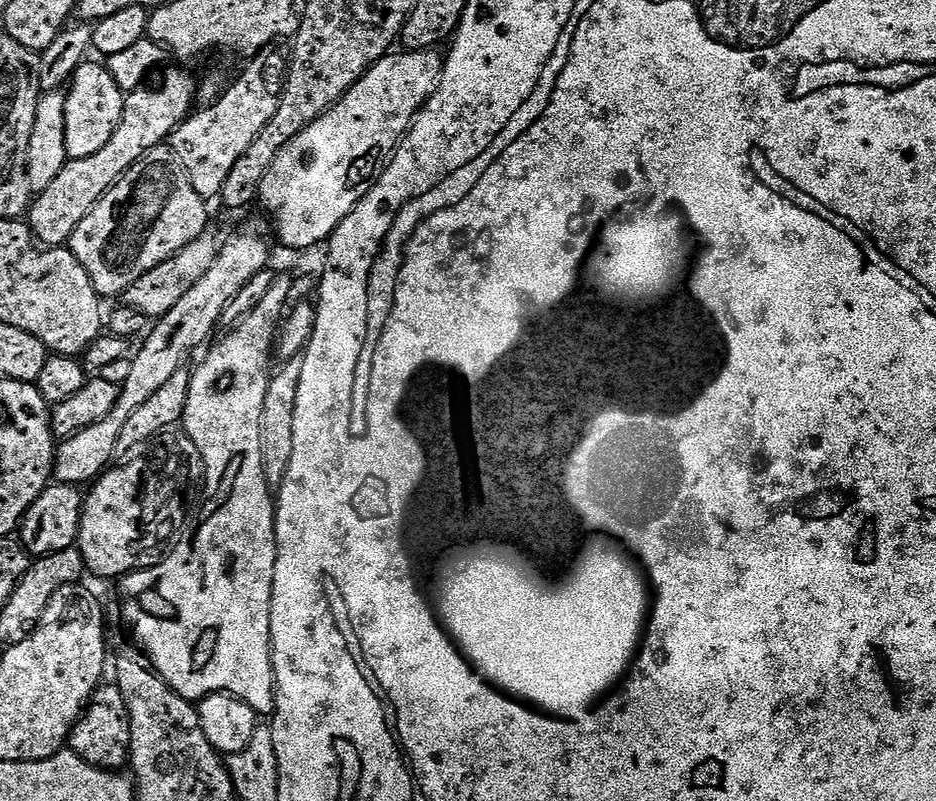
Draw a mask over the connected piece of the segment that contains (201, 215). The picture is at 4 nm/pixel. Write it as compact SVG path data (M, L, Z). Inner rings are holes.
M161 146L150 151L137 164L130 166L126 174L107 194L96 203L94 210L78 222L70 241L70 251L86 270L90 282L102 298L108 296L123 297L125 290L134 286L142 274L154 270L162 262L166 262L176 252L190 246L209 227L208 208L205 197L190 186L190 178L173 154L171 147Z

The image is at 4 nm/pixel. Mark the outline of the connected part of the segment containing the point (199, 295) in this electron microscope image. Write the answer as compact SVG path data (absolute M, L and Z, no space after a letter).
M252 228L234 233L225 244L223 241L219 245L210 270L206 270L206 274L202 274L202 278L198 278L198 282L194 282L194 286L190 286L188 293L176 303L174 310L159 317L143 337L144 345L137 350L136 356L134 352L131 357L130 378L120 385L114 410L110 410L102 422L94 422L94 426L86 426L86 430L78 430L78 434L57 443L54 476L59 483L88 486L108 471L117 459L118 438L134 410L141 408L157 390L162 390L162 386L170 382L170 378L174 378L174 374L178 374L180 368L189 363L188 355L195 348L203 349L209 343L208 335L217 331L222 310L226 310L230 298L234 298L234 294L238 294L238 290L242 290L254 274L268 267L268 244L263 234Z

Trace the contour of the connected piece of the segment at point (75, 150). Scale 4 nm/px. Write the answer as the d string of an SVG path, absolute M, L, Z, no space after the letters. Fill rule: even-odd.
M85 62L76 67L66 88L66 154L69 161L89 160L106 146L122 118L125 95L103 63Z

